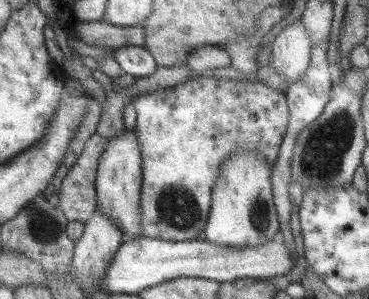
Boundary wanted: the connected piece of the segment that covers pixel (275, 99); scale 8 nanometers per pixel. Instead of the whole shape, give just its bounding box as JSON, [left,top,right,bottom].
[130,75,290,242]

